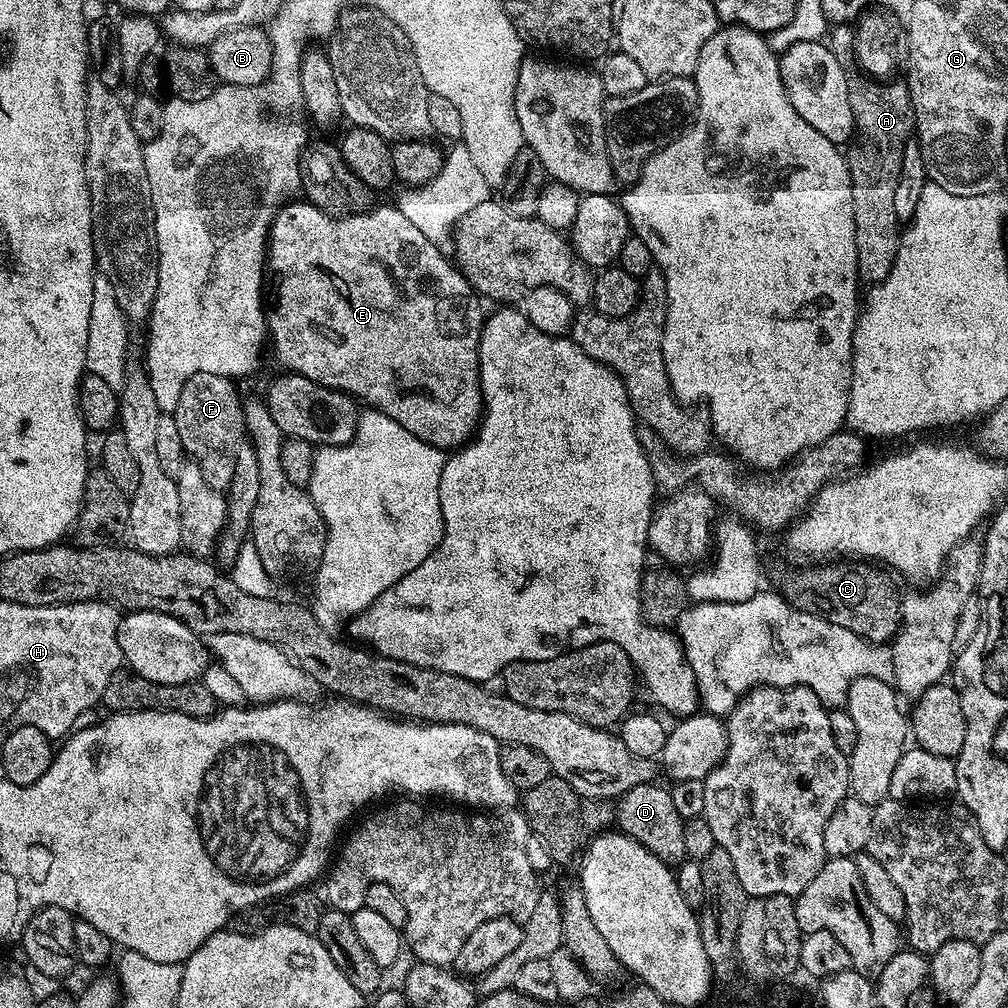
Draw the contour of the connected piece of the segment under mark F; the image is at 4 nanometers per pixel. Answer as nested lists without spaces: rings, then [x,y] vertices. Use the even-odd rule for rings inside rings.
[[[205,372],[194,374],[186,382],[186,386],[182,386],[182,394],[178,398],[178,406],[174,413],[178,435],[182,437],[185,453],[200,467],[206,479],[221,490],[227,489],[230,474],[234,474],[236,451],[246,436],[242,398],[236,394],[236,388],[232,384],[235,383],[226,376],[206,374]]]

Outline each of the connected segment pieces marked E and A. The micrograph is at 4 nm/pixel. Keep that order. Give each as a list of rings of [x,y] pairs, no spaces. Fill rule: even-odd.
[[[289,202],[284,205],[283,208],[277,211],[276,216],[272,219],[272,228],[268,231],[268,255],[266,257],[266,280],[270,285],[270,292],[272,288],[272,300],[270,296],[270,307],[266,312],[266,332],[270,337],[270,344],[276,347],[276,356],[285,365],[283,366],[287,371],[297,372],[302,374],[306,378],[310,378],[314,382],[318,382],[322,386],[327,388],[334,388],[338,392],[343,392],[357,401],[363,402],[368,408],[377,408],[382,414],[386,414],[386,418],[390,418],[394,422],[398,422],[398,426],[402,426],[406,430],[410,430],[410,434],[414,434],[422,442],[431,444],[433,448],[441,450],[456,450],[461,447],[477,431],[478,425],[482,419],[482,397],[480,395],[480,329],[484,326],[486,319],[486,312],[480,309],[480,303],[482,303],[481,297],[478,295],[476,289],[471,288],[468,285],[468,279],[463,276],[460,269],[456,267],[455,263],[451,259],[448,260],[440,253],[440,248],[435,239],[426,237],[422,234],[416,226],[413,225],[405,214],[402,214],[402,210],[398,206],[392,206],[392,208],[380,208],[381,206],[373,206],[368,212],[362,214],[356,214],[354,216],[331,216],[326,214],[322,210],[318,210],[314,205],[307,202]]]
[[[836,26],[831,29],[830,47],[832,53],[834,58],[838,58],[838,62],[848,79],[848,97],[850,98],[854,129],[852,153],[849,151],[846,159],[852,179],[852,193],[854,194],[854,238],[858,250],[858,276],[863,283],[865,280],[868,286],[875,286],[881,284],[888,277],[898,254],[902,224],[894,214],[894,190],[897,189],[899,174],[902,171],[904,147],[914,136],[916,115],[912,112],[912,99],[908,93],[907,83],[883,84],[880,80],[871,80],[870,77],[860,73],[860,64],[856,61],[857,40],[857,33],[851,27]]]

